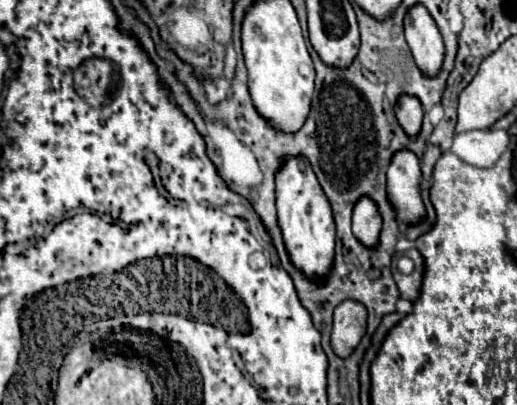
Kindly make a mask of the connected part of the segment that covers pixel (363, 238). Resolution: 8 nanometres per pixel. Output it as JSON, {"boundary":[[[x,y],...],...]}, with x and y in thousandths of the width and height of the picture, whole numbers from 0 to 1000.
{"boundary":[[[704,484],[689,499],[685,528],[681,528],[681,573],[696,593],[696,602],[712,612],[727,612],[727,593],[735,583],[739,538],[727,519],[727,504]]]}

